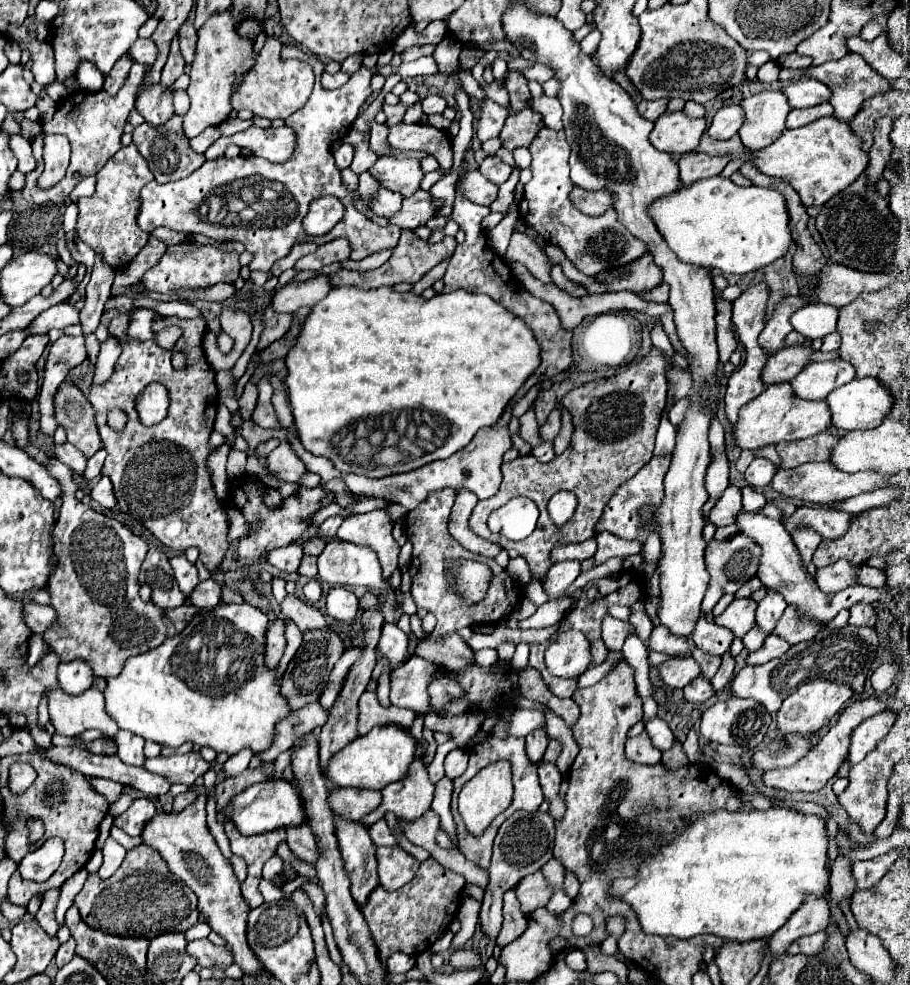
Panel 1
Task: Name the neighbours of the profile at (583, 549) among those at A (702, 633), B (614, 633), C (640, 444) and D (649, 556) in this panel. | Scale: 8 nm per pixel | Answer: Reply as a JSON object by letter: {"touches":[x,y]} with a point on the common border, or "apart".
{"A":"apart","B":"apart","C":{"touches":[567,545]},"D":"apart"}

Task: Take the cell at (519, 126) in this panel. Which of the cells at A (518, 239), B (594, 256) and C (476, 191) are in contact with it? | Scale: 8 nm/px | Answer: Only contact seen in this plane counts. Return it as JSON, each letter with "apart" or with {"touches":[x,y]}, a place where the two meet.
{"A":"apart","B":{"touches":[535,136]},"C":"apart"}

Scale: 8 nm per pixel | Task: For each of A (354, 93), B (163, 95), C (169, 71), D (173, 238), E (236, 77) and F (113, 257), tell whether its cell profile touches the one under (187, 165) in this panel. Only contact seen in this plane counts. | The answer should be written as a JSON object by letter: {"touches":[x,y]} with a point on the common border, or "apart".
{"A":{"touches":[180,178]},"B":{"touches":[160,125]},"C":"apart","D":"apart","E":{"touches":[183,130]},"F":{"touches":[143,159]}}

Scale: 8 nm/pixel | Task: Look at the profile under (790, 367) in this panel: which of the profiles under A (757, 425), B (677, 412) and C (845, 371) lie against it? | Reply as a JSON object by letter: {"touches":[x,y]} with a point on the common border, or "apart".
{"A":{"touches":[777,383]},"B":"apart","C":{"touches":[799,371]}}

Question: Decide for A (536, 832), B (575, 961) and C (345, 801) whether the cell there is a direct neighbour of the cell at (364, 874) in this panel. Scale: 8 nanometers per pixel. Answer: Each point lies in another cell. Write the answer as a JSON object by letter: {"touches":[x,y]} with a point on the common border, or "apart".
{"A":"apart","B":"apart","C":{"touches":[347,819]}}

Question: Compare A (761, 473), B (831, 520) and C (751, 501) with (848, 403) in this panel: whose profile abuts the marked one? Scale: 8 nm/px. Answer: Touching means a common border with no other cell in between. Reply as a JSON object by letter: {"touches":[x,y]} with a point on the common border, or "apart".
{"A":"apart","B":"apart","C":"apart"}

